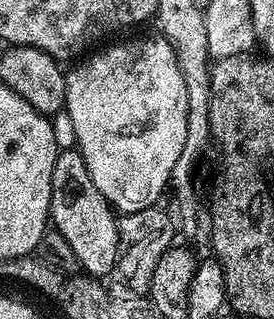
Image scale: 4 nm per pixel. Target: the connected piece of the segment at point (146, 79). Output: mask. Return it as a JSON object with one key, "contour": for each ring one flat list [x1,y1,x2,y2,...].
{"contour":[[163,37,134,39,101,51,94,53,99,55,86,57,91,59,83,58,79,67,66,71,64,115,70,118,77,150,84,157,96,189,119,212,139,211,155,206,158,198,167,194,172,165,176,165,188,137,188,91,172,45]]}

